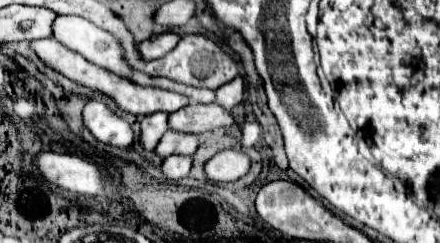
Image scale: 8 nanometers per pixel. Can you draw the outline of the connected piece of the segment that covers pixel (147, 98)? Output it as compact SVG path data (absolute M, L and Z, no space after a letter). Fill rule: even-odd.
M44 38L44 40L34 40L30 44L30 48L38 54L38 58L50 66L54 66L58 72L62 72L64 76L68 76L70 80L78 82L78 84L84 84L92 90L100 90L108 96L112 96L118 104L118 108L122 110L130 110L132 114L136 116L146 116L146 114L152 114L152 112L158 112L158 110L164 110L164 112L176 112L180 108L184 108L190 98L184 96L184 94L178 94L178 92L170 92L170 90L162 90L162 88L150 88L150 86L138 86L114 72L108 72L106 68L100 68L96 64L92 64L90 60L86 60L84 56L80 56L78 52L72 52L70 48L64 48L64 44L60 44L56 38Z

